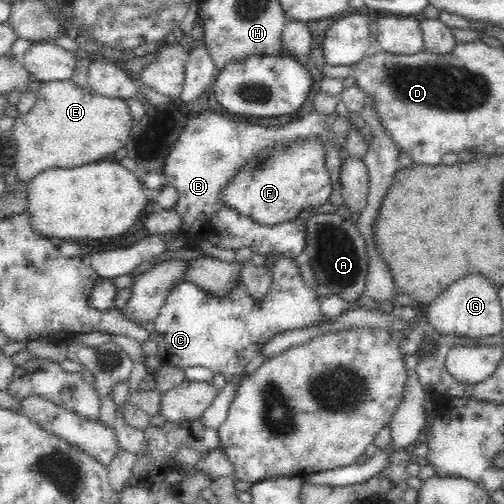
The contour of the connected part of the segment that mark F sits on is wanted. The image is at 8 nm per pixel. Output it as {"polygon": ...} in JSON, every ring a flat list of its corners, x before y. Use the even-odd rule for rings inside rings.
{"polygon":[[292,141,290,146,266,149,240,168,220,199,240,215,266,225,287,222,301,216,302,211,310,213,332,193,325,157,326,152,318,141]]}

